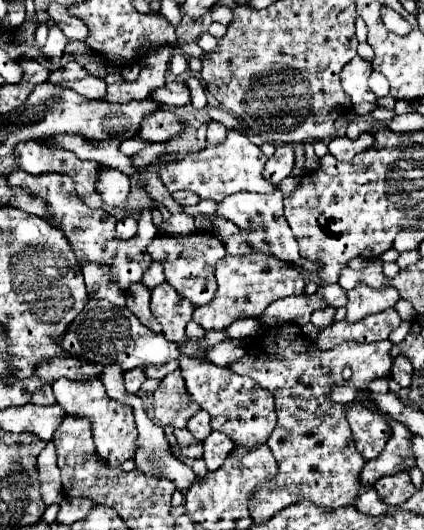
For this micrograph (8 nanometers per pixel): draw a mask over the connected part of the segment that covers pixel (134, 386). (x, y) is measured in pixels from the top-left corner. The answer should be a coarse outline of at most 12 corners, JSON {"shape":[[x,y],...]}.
{"shape":[[141,368],[125,372],[125,388],[131,394],[139,392],[145,382]]}

